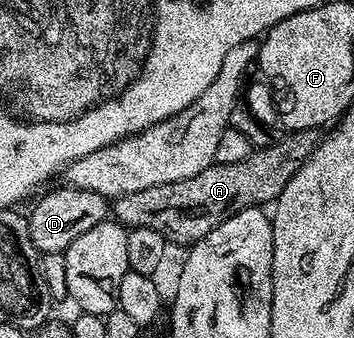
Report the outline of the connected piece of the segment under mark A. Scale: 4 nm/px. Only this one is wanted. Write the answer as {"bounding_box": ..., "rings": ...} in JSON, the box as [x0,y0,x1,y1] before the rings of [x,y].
{"bounding_box":[113,129,320,244],"rings":[[[315,129],[286,131],[283,136],[279,143],[278,140],[272,141],[266,147],[251,150],[250,156],[244,161],[236,161],[236,165],[214,163],[196,173],[196,177],[122,195],[113,200],[113,218],[127,229],[144,227],[158,230],[171,244],[196,244],[228,217],[249,207],[273,204],[284,185],[296,177],[300,165],[308,161],[320,142],[319,132]]]}

